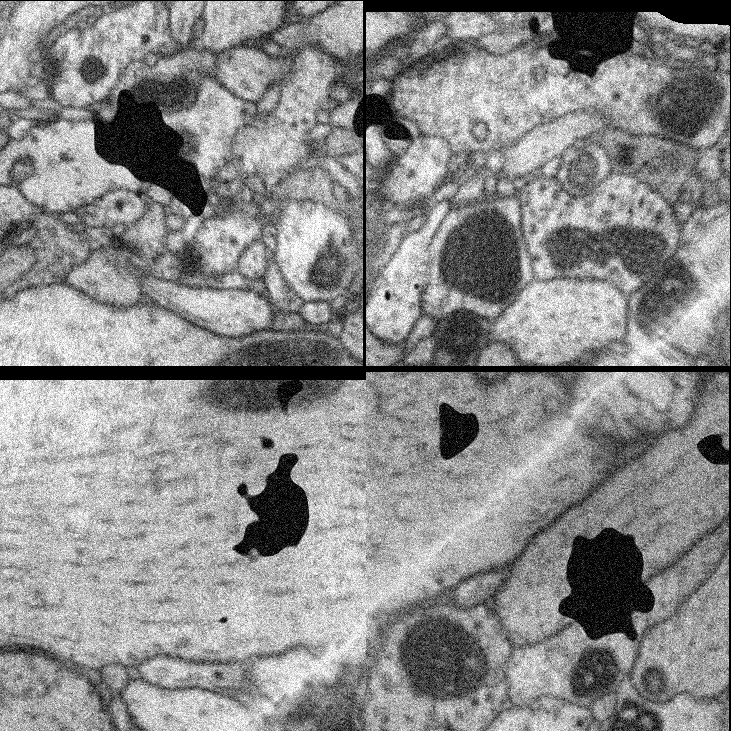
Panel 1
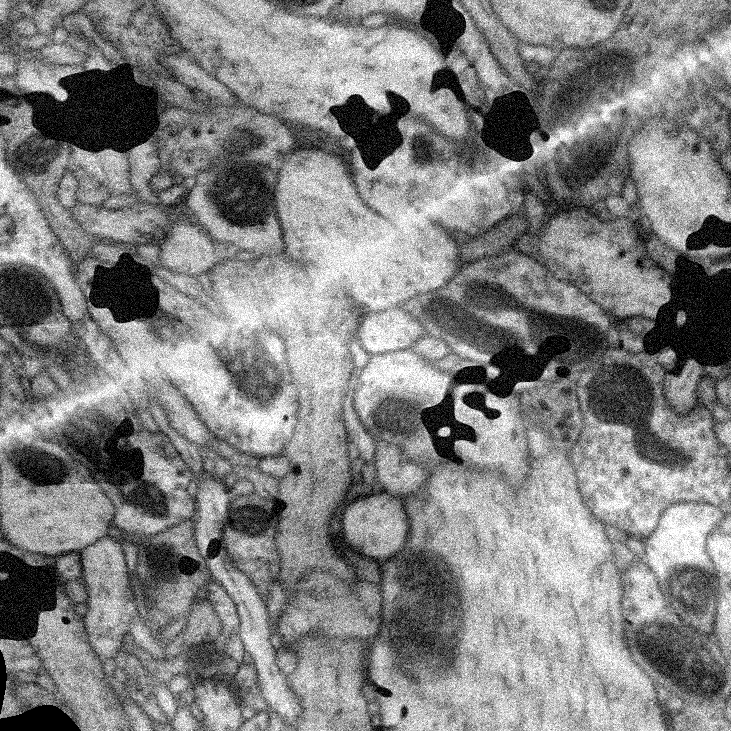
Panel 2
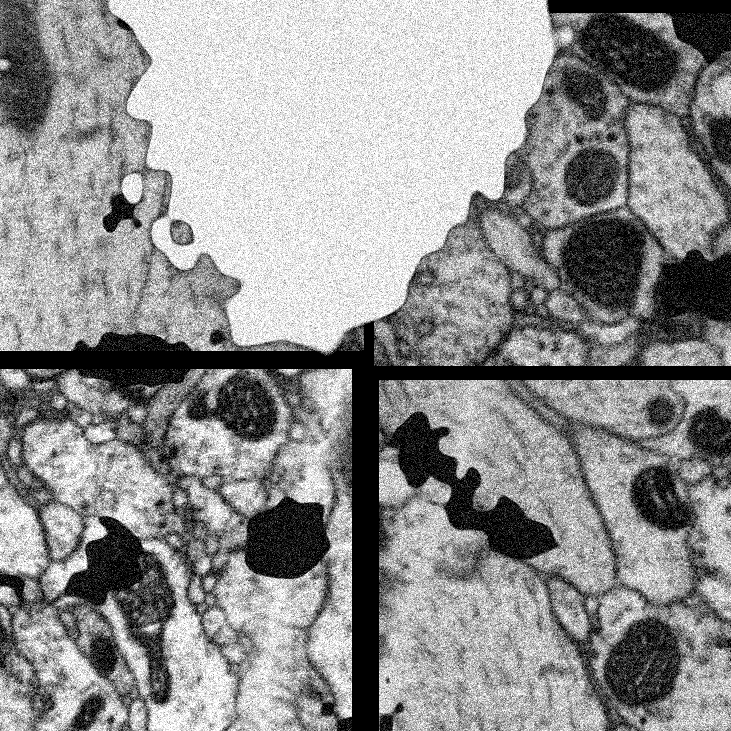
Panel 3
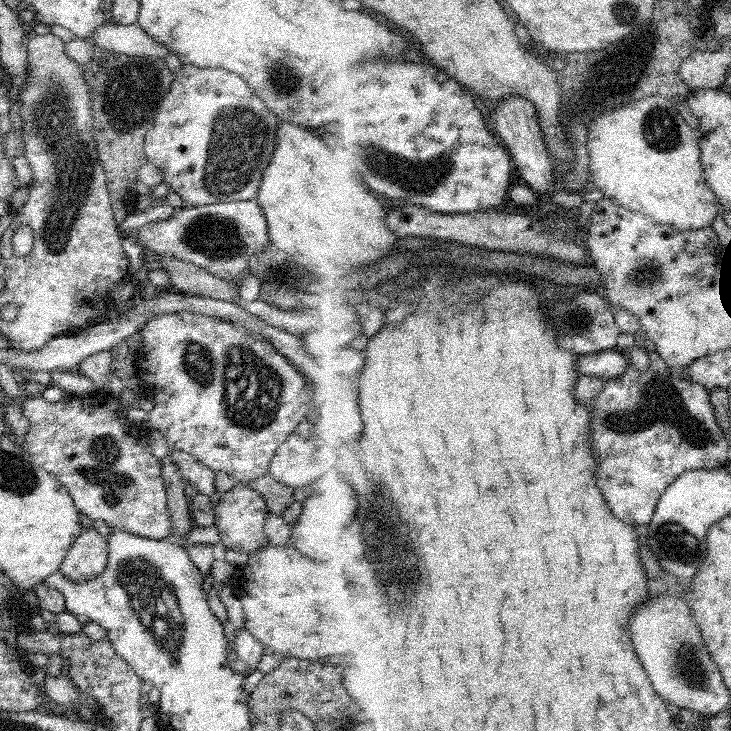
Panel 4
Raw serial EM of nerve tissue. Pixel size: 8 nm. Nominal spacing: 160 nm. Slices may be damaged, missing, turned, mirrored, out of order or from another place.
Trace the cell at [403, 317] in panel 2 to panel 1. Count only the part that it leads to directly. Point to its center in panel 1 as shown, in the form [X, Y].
[391, 311]

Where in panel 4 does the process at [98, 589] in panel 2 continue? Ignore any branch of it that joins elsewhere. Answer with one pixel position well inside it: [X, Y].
[90, 557]

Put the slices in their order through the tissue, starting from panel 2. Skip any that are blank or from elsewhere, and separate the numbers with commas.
2, 4, 3, 1

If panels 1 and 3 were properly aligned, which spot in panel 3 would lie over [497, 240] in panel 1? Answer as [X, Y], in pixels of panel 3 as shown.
[587, 253]

